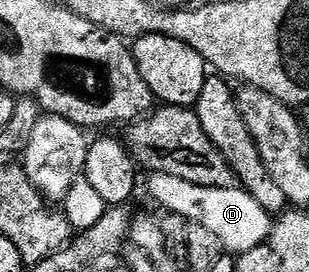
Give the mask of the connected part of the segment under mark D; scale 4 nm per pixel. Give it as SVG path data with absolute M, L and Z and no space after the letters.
M156 171L148 175L149 193L162 205L165 213L183 215L186 221L215 231L215 235L219 235L219 240L224 243L230 254L240 255L251 251L269 238L274 218L266 209L259 207L255 199L251 199L246 189L199 187L199 183L187 183L187 179L182 177Z

